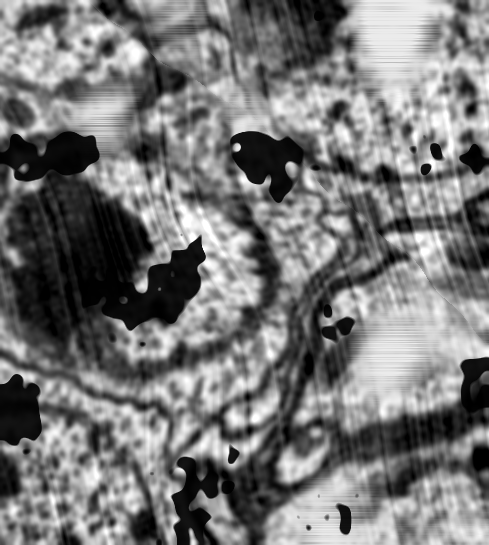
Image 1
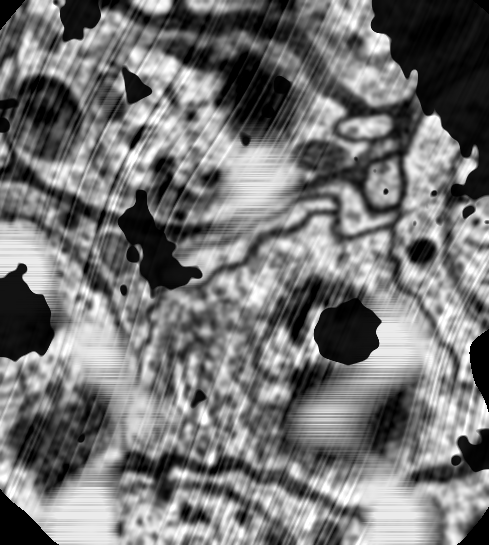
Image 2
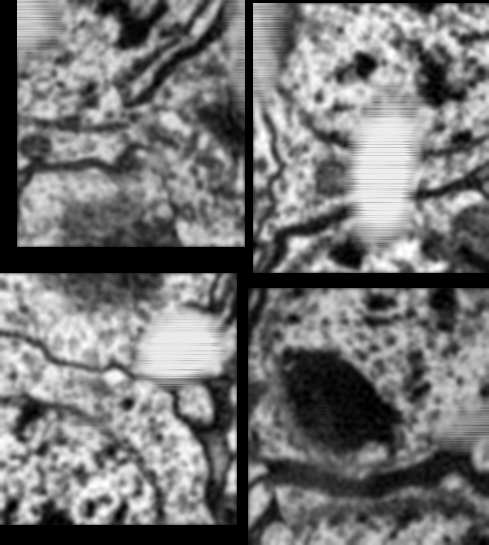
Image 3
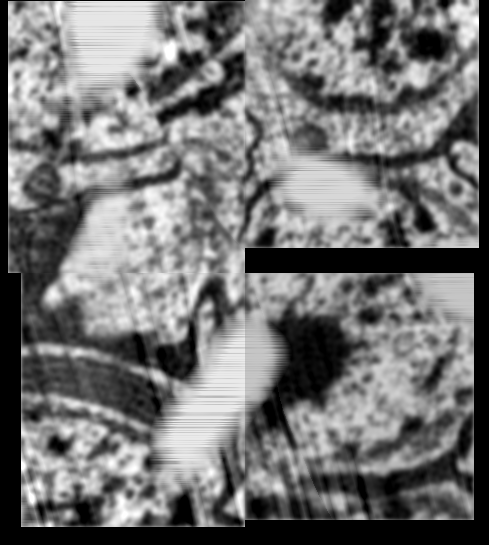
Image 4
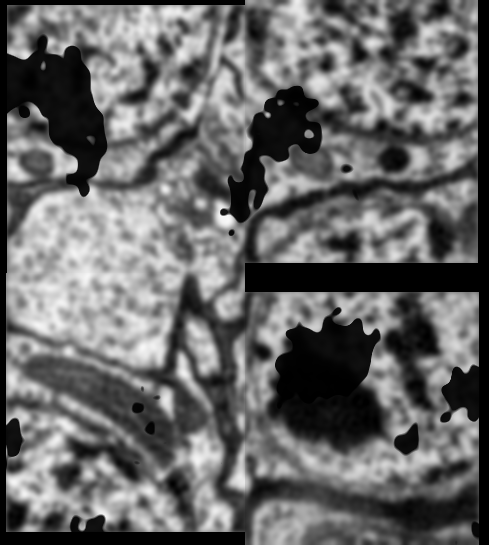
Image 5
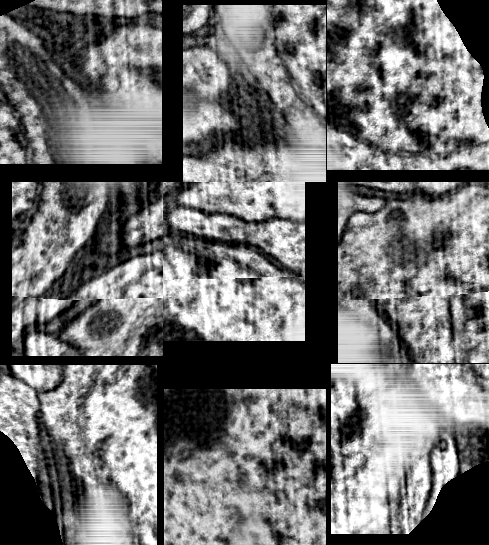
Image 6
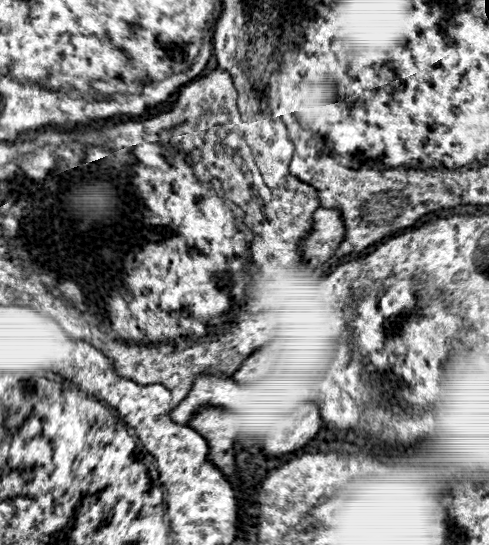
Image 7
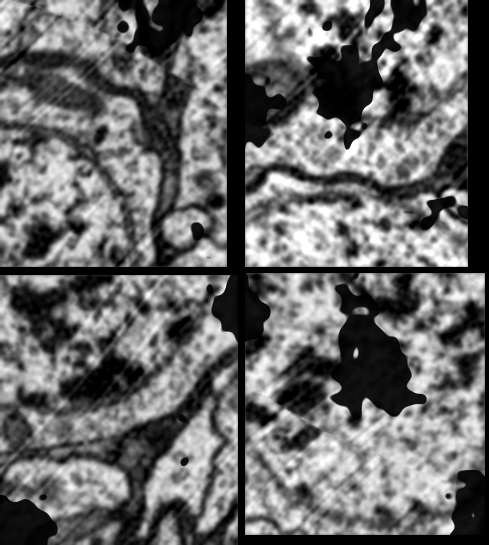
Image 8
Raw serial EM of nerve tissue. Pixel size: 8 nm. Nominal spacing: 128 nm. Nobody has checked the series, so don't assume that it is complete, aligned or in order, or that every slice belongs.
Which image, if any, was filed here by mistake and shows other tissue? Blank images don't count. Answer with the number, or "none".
none

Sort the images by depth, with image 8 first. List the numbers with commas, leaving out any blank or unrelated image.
8, 6, 4, 5, 3, 2, 7, 1

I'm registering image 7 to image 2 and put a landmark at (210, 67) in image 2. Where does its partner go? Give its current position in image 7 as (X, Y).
(434, 410)

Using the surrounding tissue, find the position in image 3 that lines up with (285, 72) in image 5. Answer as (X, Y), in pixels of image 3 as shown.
(307, 78)

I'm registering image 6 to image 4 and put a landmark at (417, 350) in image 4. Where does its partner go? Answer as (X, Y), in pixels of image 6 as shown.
(232, 534)

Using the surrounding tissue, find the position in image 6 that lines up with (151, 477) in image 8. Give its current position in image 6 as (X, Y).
(272, 178)

